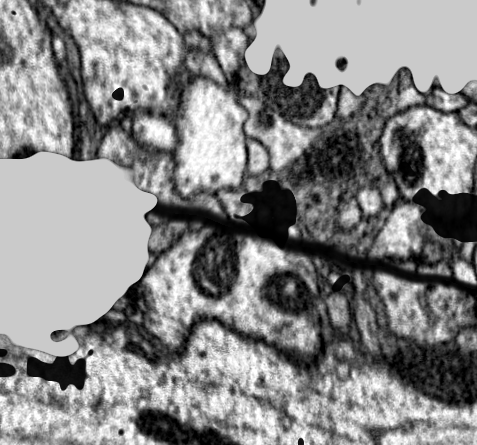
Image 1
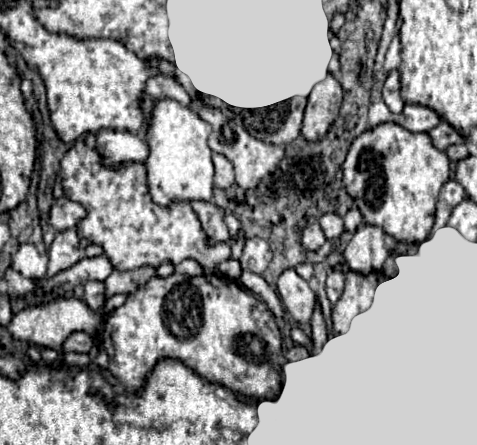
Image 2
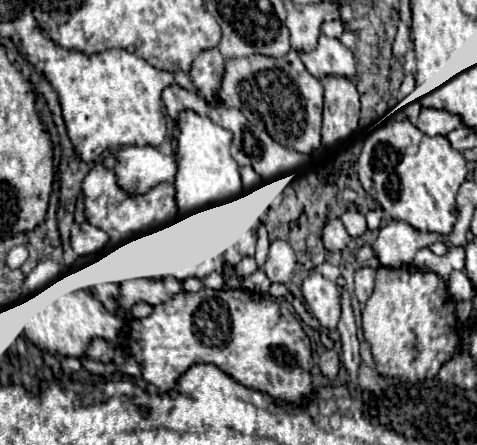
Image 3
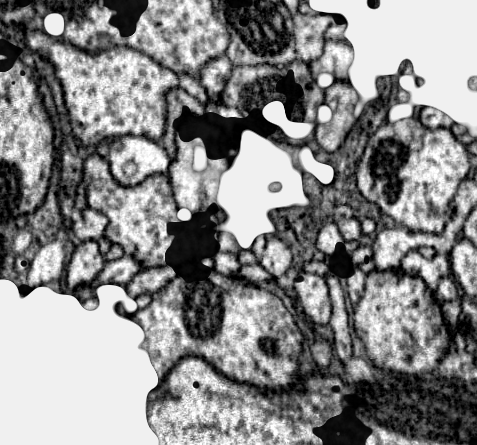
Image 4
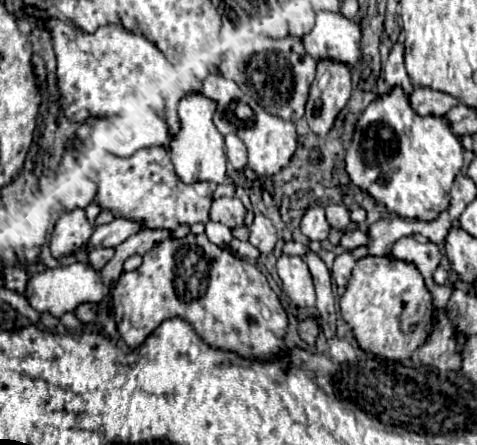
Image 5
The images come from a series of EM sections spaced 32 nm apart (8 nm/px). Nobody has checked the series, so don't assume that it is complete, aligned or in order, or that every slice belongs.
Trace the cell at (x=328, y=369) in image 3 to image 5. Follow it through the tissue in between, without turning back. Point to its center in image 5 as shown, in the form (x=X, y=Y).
(x=309, y=330)

